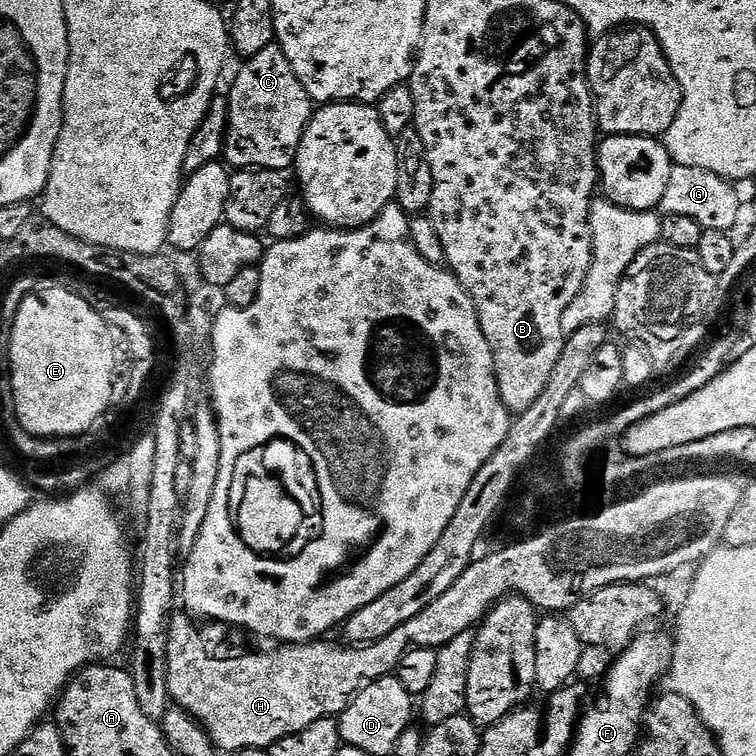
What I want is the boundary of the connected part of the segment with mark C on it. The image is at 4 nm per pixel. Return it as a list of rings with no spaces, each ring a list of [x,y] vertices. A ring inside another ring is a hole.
[[[279,44],[266,46],[266,50],[247,57],[241,64],[244,65],[232,89],[226,92],[228,133],[224,139],[223,159],[236,170],[269,168],[284,172],[291,169],[306,126],[312,120],[314,101],[306,94],[302,82],[298,82]]]

